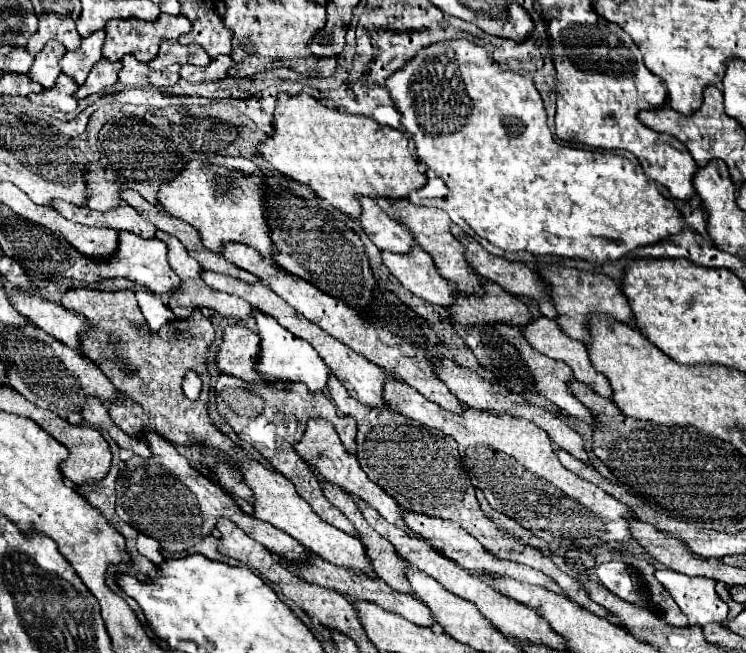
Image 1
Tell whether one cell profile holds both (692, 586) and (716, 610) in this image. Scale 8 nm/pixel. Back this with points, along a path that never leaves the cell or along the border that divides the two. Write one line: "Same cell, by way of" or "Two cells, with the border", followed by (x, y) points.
Same cell, by way of (704, 597), (714, 612)

